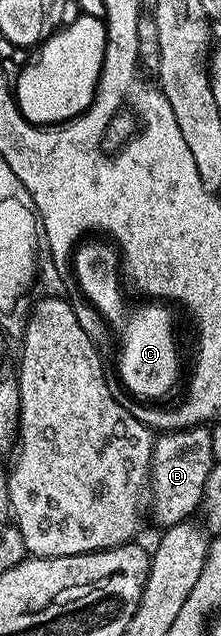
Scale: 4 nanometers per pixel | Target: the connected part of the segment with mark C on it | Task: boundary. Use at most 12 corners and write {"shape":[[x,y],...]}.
{"shape":[[74,248],[71,271],[115,331],[120,384],[157,401],[181,361],[168,304],[131,303],[118,250]]}

